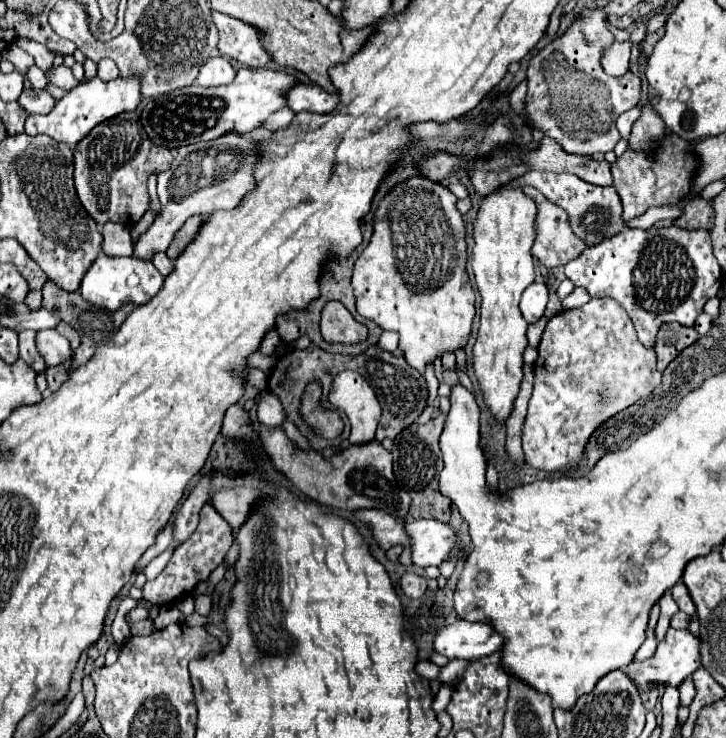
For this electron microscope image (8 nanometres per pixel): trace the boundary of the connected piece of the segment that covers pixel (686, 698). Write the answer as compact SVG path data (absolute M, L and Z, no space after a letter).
M692 677L684 679L680 685L678 685L678 691L680 691L680 707L688 707L696 695L696 689L694 689L694 683L692 683Z

